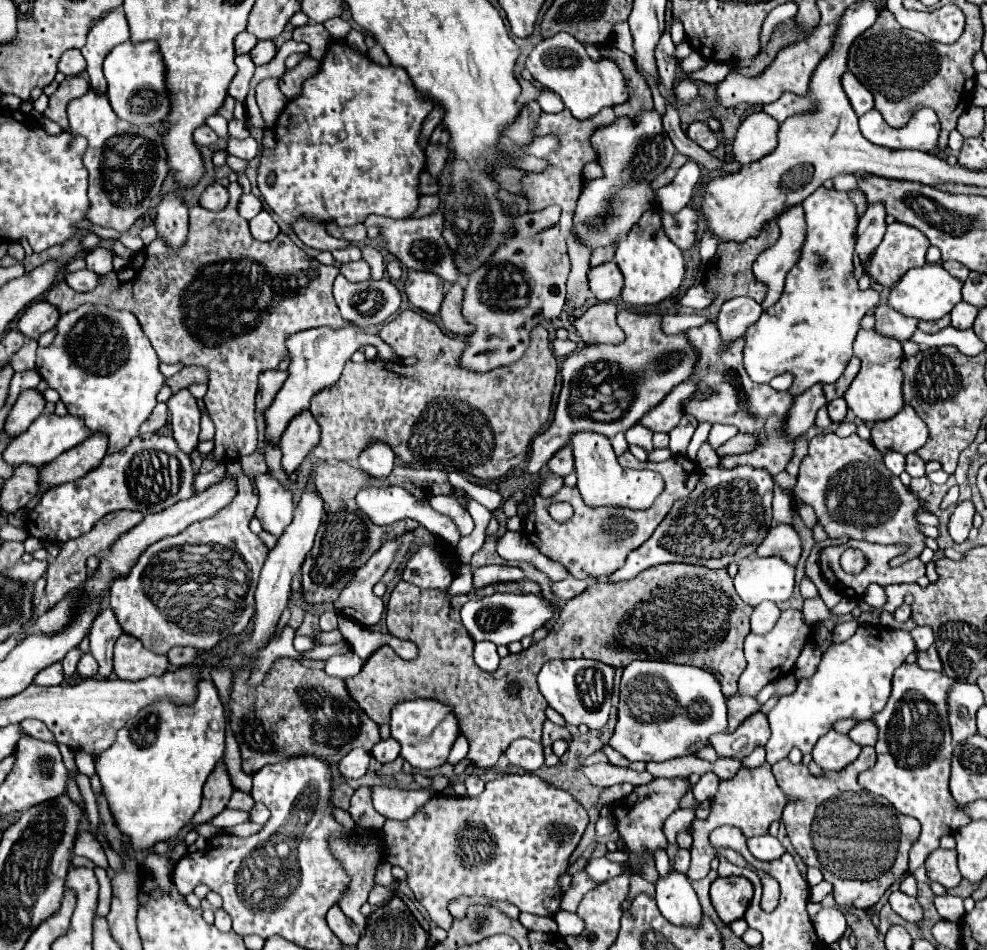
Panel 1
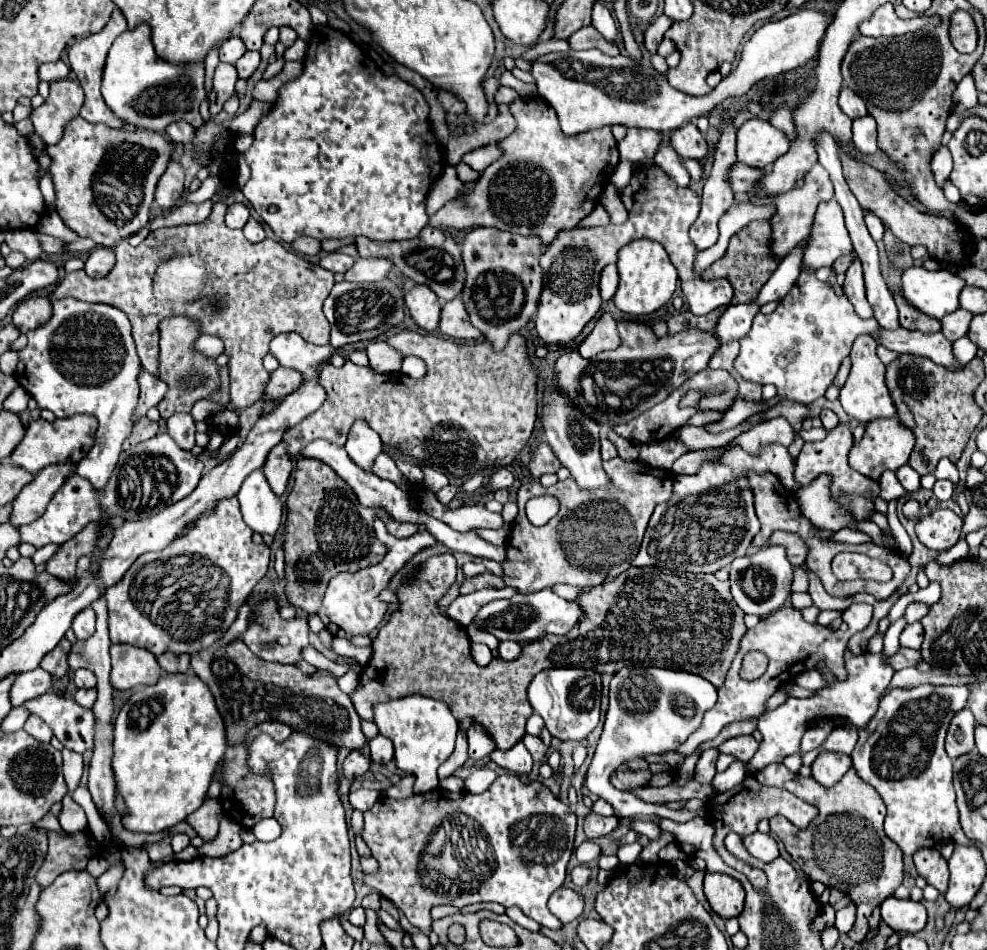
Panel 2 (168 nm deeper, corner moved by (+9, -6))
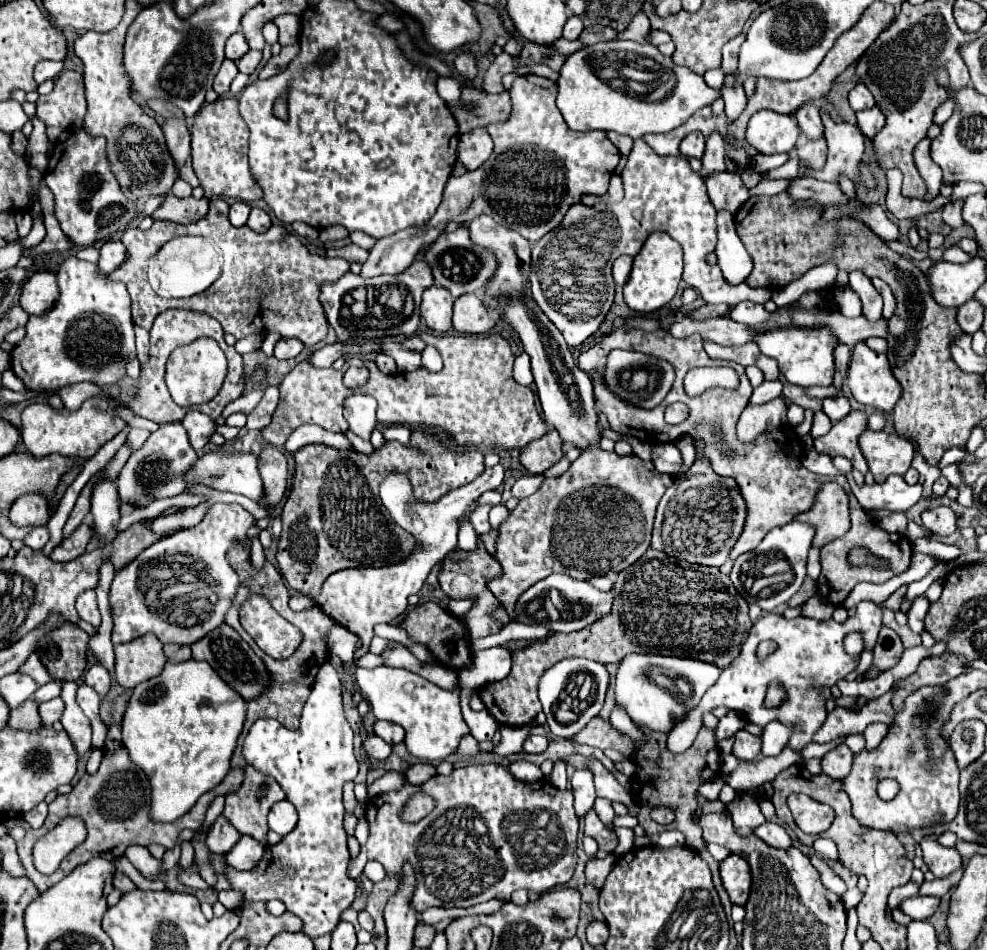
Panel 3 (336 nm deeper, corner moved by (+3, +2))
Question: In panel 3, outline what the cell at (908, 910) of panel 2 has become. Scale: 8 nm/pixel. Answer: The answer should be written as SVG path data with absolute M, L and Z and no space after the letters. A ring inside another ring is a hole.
M916 895L916 897L904 899L898 907L908 917L912 917L916 921L926 921L928 917L934 915L934 911L938 909L938 903L940 903L938 897L922 897L922 895Z

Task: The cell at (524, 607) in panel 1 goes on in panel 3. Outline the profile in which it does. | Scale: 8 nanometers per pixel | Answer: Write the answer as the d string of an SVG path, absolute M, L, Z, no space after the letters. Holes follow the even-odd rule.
M550 575L520 595L514 613L518 623L538 623L548 627L550 631L570 633L570 631L580 631L586 625L594 623L598 617L610 613L612 597L614 597L612 591L608 593L598 591L586 581L576 581L566 575Z

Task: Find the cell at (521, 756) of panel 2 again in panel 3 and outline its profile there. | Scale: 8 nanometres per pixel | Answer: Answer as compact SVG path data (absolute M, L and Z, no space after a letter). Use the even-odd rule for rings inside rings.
M526 759L514 761L514 763L510 765L510 771L512 771L514 777L518 777L520 781L538 781L538 779L544 777L542 771L540 771L540 767L534 765L534 763L530 763L530 761L526 761Z

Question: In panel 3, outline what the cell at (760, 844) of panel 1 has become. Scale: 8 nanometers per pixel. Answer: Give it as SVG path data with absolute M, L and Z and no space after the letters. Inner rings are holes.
M766 821L764 825L760 825L756 831L754 831L756 837L760 837L764 843L768 843L770 847L776 847L776 849L786 849L790 847L790 835L786 833L786 829L778 823L772 823L772 821Z

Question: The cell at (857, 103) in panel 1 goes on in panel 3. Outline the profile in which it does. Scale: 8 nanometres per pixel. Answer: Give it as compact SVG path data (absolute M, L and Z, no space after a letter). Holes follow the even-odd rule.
M858 83L858 85L850 91L848 101L850 101L850 107L852 107L854 111L862 111L862 109L874 107L874 97L872 97L872 93L866 89L866 85L862 85L862 83Z

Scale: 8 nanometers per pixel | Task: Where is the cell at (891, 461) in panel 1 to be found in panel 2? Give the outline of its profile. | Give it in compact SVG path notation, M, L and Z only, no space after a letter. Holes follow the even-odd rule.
M886 471L880 477L880 497L884 501L898 501L898 499L908 497L908 491L902 489L902 485L900 485L900 481L898 481L894 471Z

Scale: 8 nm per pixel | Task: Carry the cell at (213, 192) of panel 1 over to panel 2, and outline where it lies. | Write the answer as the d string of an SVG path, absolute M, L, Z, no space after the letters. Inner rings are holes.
M204 201L200 205L196 203L184 203L176 209L172 209L170 213L158 215L148 223L148 229L160 229L160 227L176 227L176 225L188 225L188 223L200 223L210 215L212 209L212 201Z

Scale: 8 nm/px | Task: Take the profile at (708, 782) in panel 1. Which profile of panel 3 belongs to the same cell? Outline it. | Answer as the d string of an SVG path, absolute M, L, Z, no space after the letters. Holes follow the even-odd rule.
M730 711L726 717L720 719L720 723L718 723L716 731L714 731L714 737L716 737L716 741L728 739L728 737L732 737L736 731L740 731L744 725L746 725L746 721L744 721L738 713Z

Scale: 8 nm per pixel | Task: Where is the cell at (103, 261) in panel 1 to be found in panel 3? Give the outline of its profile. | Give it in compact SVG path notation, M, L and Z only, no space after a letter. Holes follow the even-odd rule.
M106 241L100 247L100 261L98 261L98 269L102 273L112 273L118 265L122 265L122 261L126 259L126 247L120 241Z

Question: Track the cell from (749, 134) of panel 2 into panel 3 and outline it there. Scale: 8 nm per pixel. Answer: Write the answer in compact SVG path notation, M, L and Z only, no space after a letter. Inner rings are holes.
M768 109L754 113L746 127L746 141L762 155L790 153L800 129L792 115L780 115Z

